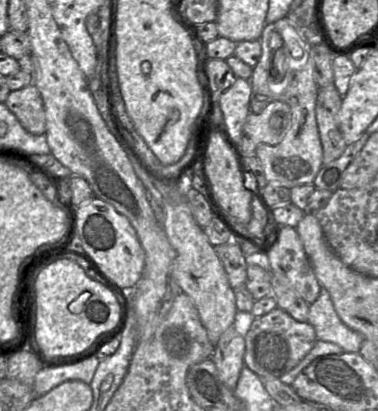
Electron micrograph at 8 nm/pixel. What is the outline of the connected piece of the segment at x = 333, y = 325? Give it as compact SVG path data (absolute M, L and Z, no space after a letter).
M321 287L318 298L309 306L308 323L314 328L317 340L337 344L347 353L359 353L362 335L341 321L324 287Z

